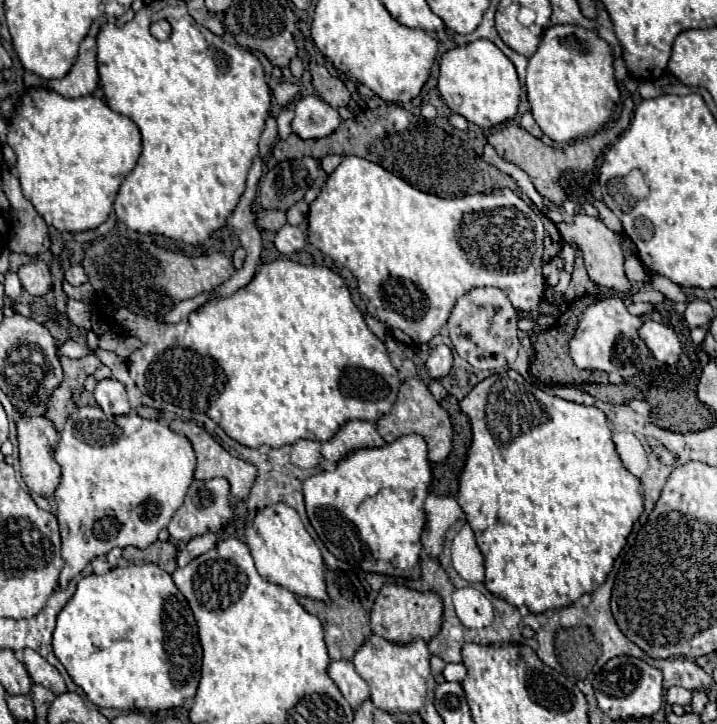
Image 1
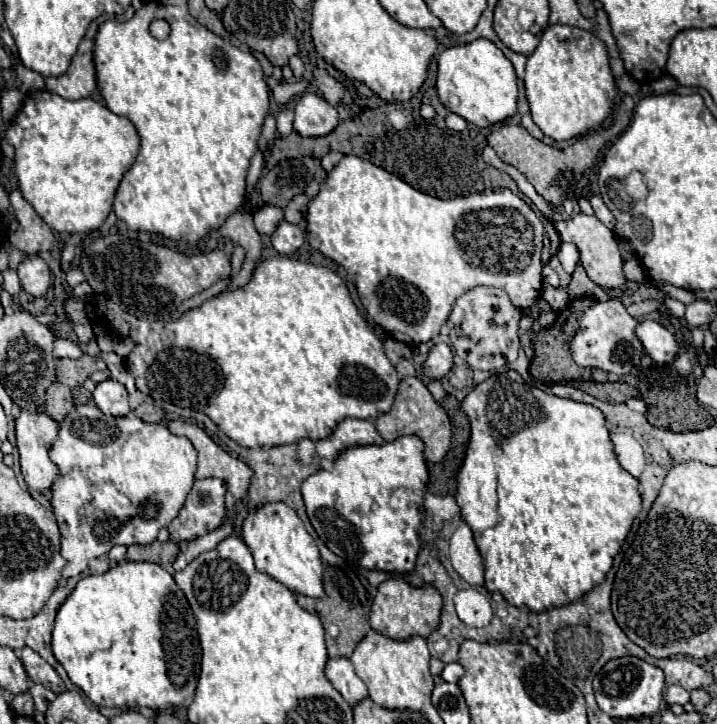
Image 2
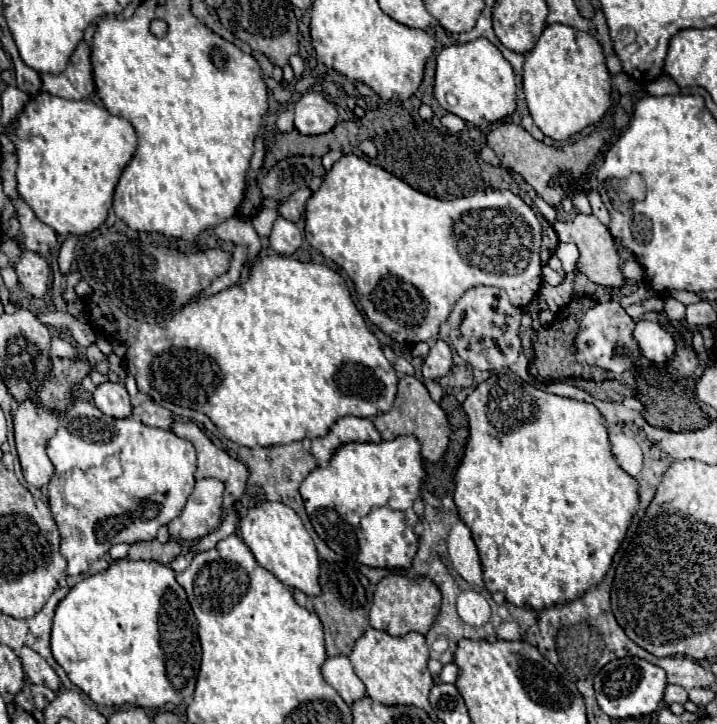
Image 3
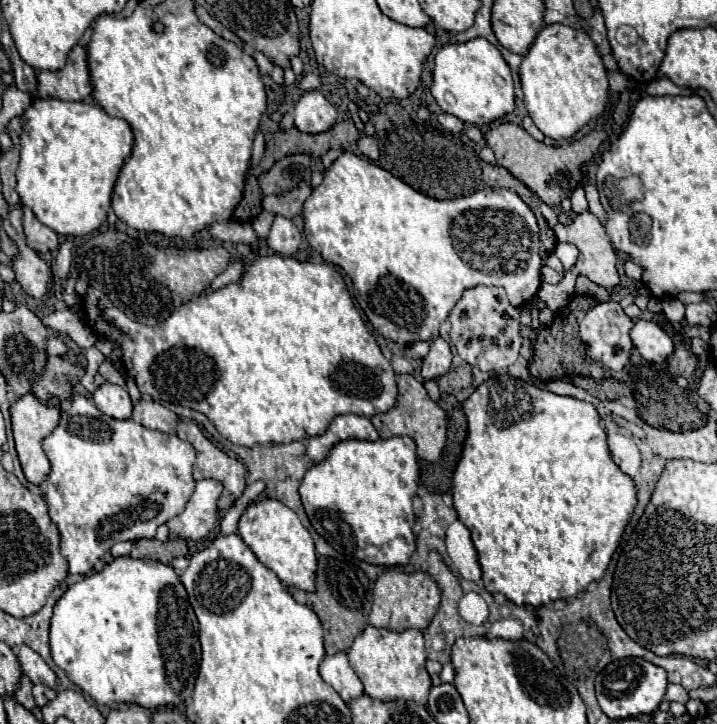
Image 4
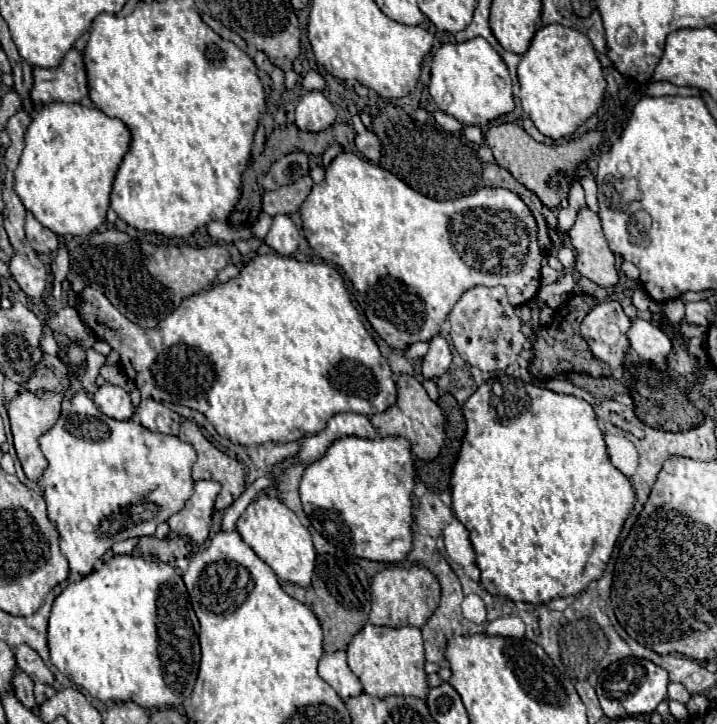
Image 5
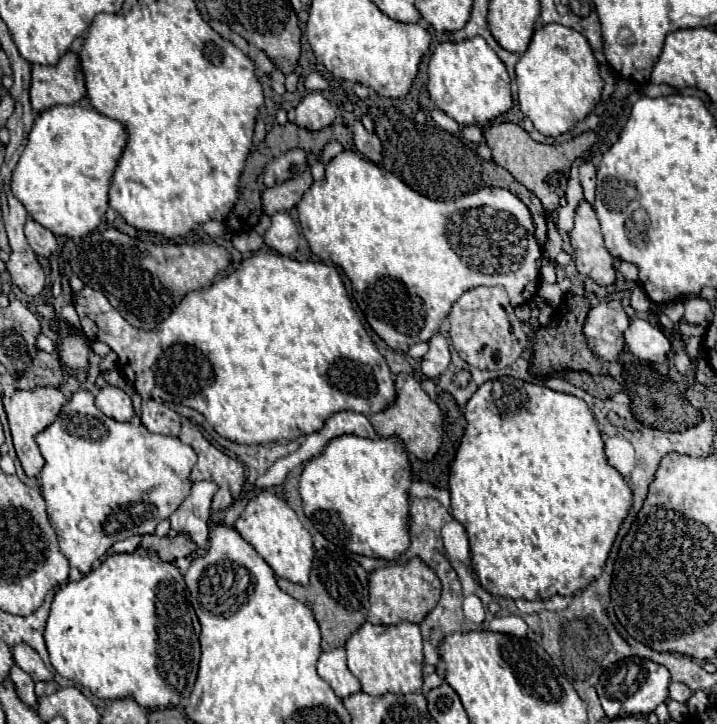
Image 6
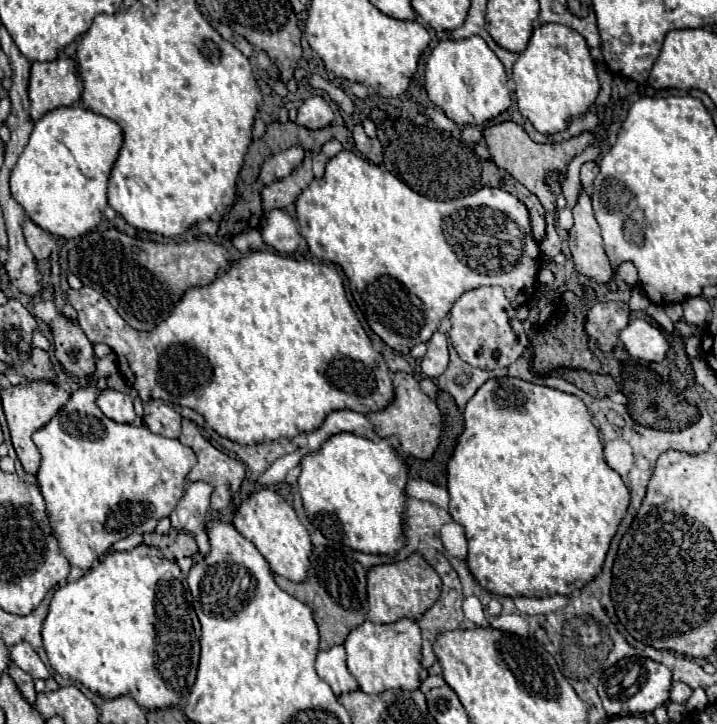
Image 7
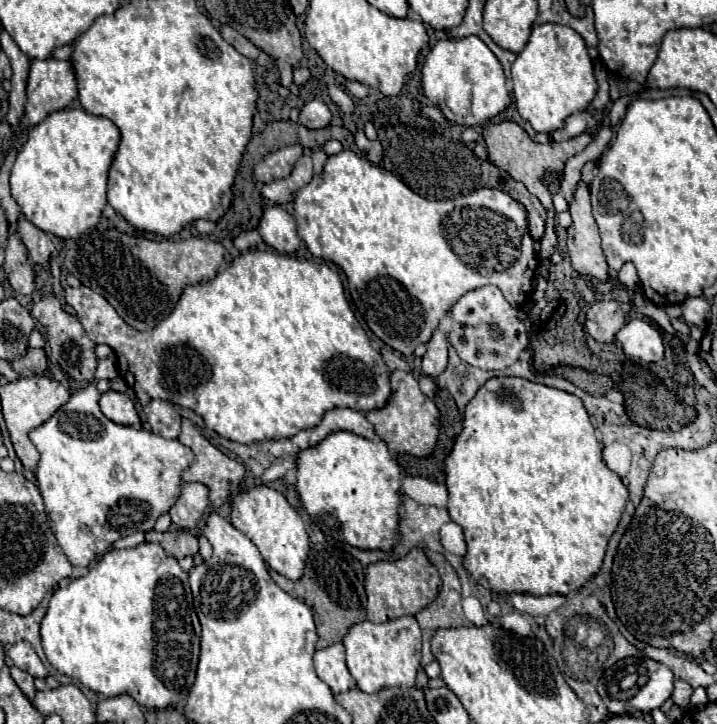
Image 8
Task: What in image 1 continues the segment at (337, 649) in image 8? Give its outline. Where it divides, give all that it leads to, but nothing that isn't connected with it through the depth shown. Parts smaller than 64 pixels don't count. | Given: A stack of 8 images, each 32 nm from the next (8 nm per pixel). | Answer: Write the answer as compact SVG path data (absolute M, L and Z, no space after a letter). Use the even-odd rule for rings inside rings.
M332 660L328 666L328 676L340 688L352 708L358 708L364 700L370 698L368 684L356 674L354 664L350 660Z

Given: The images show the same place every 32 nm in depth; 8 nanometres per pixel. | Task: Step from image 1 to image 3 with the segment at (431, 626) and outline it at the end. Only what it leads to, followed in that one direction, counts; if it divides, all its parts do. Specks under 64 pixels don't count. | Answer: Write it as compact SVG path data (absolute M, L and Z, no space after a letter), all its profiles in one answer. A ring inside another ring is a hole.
M390 574L376 584L374 604L370 610L370 626L376 630L386 630L394 636L408 634L410 630L426 634L440 610L440 600L440 590L436 584L432 584L432 580L424 580L424 576L408 578L402 574Z

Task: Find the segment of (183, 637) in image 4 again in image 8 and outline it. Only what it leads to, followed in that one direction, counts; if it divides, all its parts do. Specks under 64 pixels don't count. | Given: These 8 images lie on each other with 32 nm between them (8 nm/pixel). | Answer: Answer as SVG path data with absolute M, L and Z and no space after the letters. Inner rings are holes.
M142 542L136 548L112 548L88 574L56 590L40 634L48 662L102 696L128 694L144 708L168 708L188 696L194 684L200 654L200 624L192 606L188 572L158 542Z

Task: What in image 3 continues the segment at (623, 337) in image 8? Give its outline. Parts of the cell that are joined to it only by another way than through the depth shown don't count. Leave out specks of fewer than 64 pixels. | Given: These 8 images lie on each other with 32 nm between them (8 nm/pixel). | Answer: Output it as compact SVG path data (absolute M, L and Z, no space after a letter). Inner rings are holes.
M640 320L634 328L634 340L640 344L640 352L644 358L664 364L674 354L674 338L656 322Z

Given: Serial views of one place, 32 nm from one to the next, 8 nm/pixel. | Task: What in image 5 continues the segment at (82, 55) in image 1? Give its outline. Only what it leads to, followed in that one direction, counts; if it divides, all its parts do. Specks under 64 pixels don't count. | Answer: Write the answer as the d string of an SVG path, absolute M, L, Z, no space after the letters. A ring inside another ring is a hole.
M70 50L56 68L34 68L34 88L30 92L32 106L48 106L52 102L80 102L88 96L88 82L82 52Z

